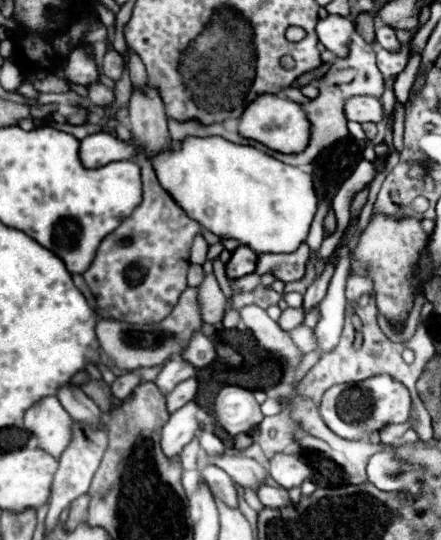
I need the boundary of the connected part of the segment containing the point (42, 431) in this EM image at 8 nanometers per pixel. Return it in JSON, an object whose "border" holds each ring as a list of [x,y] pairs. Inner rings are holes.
{"border":[[[54,395],[40,399],[24,415],[24,427],[36,435],[40,439],[38,445],[56,459],[70,443],[70,425],[72,417],[68,417],[66,409]]]}

